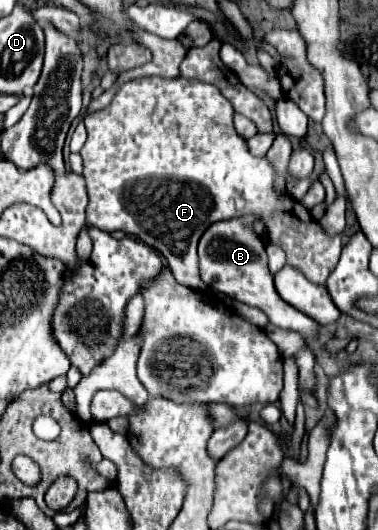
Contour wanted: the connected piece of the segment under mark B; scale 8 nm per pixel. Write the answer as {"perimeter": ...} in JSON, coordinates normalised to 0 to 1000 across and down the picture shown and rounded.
{"perimeter":[[[659,408],[616,411],[616,415],[595,415],[595,419],[569,419],[563,426],[553,426],[553,434],[542,434],[542,442],[526,453],[532,528],[558,547],[590,551],[653,577],[675,577],[675,581],[696,585],[722,615],[775,623],[802,638],[807,657],[796,657],[780,668],[780,683],[791,691],[791,713],[802,717],[802,728],[823,740],[828,721],[833,721],[833,706],[828,706],[833,664],[823,657],[823,645],[844,638],[844,611],[828,600],[817,600],[812,592],[802,592],[786,581],[775,581],[770,574],[759,574],[749,562],[738,562],[738,555],[722,540],[722,525],[706,506],[701,464],[690,457],[690,449],[664,438],[664,430],[659,430],[664,419],[675,419],[675,411],[659,411]]]}

